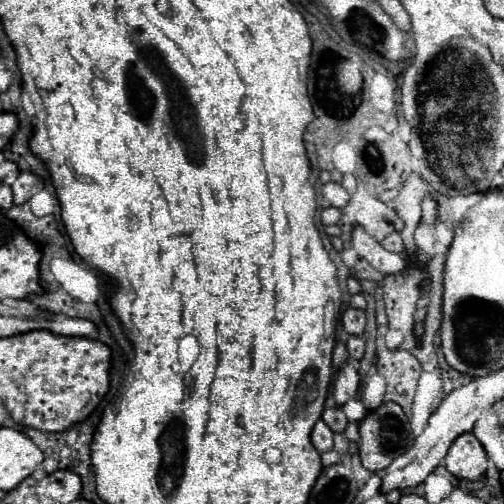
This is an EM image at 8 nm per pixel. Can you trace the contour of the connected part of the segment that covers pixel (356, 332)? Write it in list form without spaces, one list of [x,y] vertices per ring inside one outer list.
[[[347,308],[343,312],[343,328],[351,336],[363,336],[365,334],[365,312]]]

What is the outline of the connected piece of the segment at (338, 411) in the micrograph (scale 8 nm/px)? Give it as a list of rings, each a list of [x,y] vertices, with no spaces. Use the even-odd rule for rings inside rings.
[[[339,404],[333,406],[333,408],[325,408],[323,414],[321,414],[321,418],[323,418],[325,424],[327,424],[331,430],[335,430],[335,432],[343,432],[345,426],[347,426],[347,422],[349,422],[349,418],[345,416],[345,412],[343,412],[343,408],[341,408]]]

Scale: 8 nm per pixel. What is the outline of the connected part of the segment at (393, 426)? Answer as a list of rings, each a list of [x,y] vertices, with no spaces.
[[[385,402],[379,410],[369,412],[367,418],[361,422],[359,454],[361,454],[363,466],[371,472],[385,470],[389,466],[389,462],[395,456],[403,454],[407,448],[411,448],[411,444],[413,444],[413,438],[411,438],[411,430],[409,430],[409,418],[401,410],[401,406],[395,402]]]

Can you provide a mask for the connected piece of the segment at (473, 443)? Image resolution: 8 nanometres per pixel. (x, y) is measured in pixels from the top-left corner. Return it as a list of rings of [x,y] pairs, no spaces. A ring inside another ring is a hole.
[[[473,432],[457,436],[445,456],[445,468],[457,478],[479,478],[487,468],[485,446]]]

